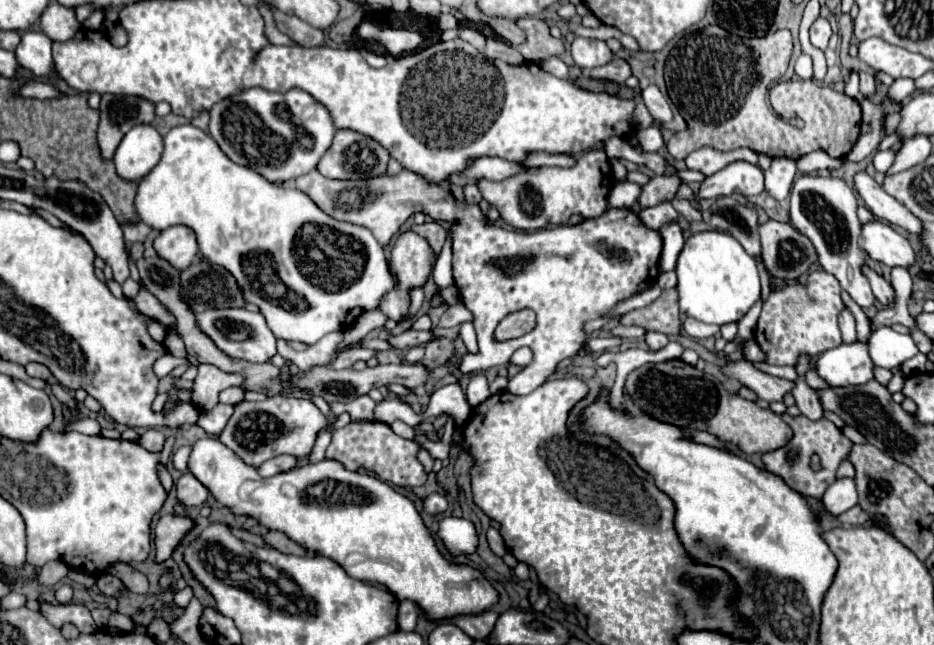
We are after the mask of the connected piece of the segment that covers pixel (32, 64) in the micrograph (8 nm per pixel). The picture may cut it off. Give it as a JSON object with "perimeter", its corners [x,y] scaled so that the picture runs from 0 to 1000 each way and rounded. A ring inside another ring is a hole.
{"perimeter":[[[24,50],[15,87],[17,96],[34,115],[60,121],[56,96],[56,62],[51,62],[51,56],[47,56],[45,50]]]}

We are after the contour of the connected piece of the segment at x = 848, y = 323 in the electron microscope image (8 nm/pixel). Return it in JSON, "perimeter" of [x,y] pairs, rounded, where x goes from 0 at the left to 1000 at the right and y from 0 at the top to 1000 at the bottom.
{"perimeter":[[[904,481],[899,487],[899,515],[901,515],[901,530],[904,533],[916,530],[916,499],[914,499],[914,490],[908,481]]]}

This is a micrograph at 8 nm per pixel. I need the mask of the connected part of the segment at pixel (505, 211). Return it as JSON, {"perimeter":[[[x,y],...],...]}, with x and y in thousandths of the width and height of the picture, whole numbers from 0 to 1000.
{"perimeter":[[[645,226],[634,229],[617,242],[617,254],[610,260],[600,257],[578,257],[561,264],[544,279],[525,282],[512,279],[512,291],[516,307],[522,310],[544,344],[548,353],[555,357],[576,357],[585,350],[606,347],[612,332],[623,332],[625,338],[638,338],[651,319],[649,307],[655,291],[657,270],[651,251],[651,242]]]}

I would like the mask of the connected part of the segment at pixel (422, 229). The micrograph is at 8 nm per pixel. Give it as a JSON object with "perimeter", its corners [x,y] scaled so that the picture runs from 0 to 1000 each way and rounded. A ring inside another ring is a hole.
{"perimeter":[[[463,341],[463,344],[454,344],[454,347],[441,347],[441,357],[445,363],[454,366],[460,375],[460,381],[465,384],[465,391],[471,394],[473,381],[478,375],[478,353],[473,347],[469,347],[469,344]]]}

